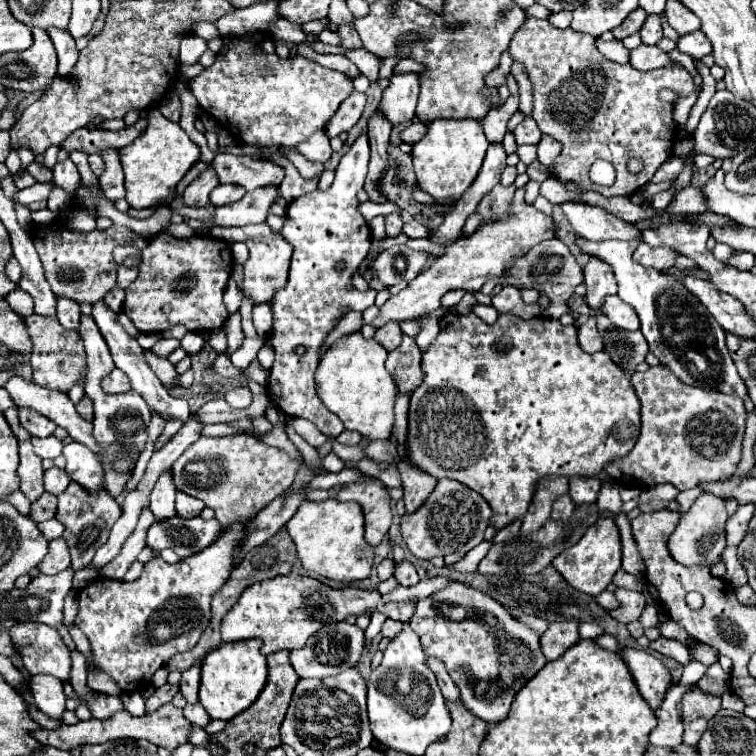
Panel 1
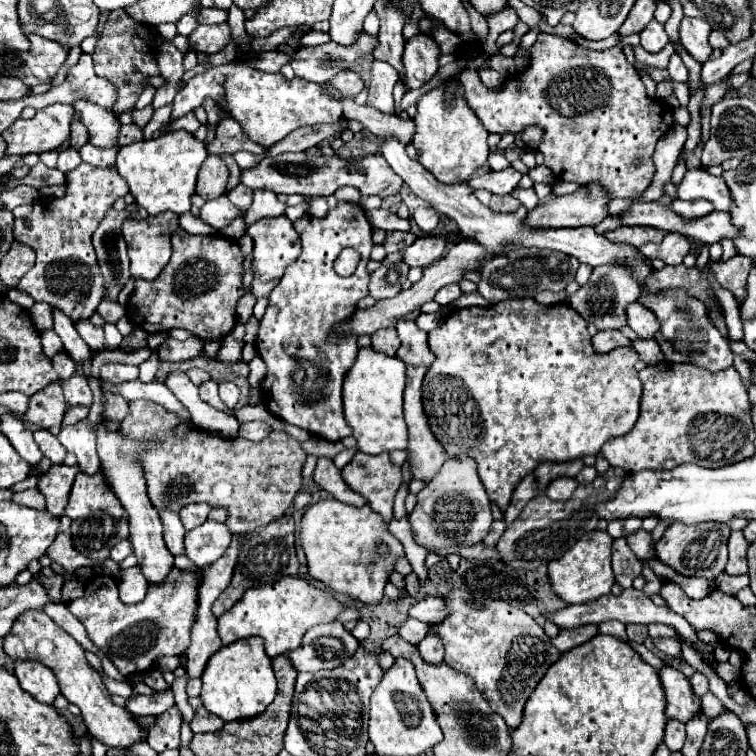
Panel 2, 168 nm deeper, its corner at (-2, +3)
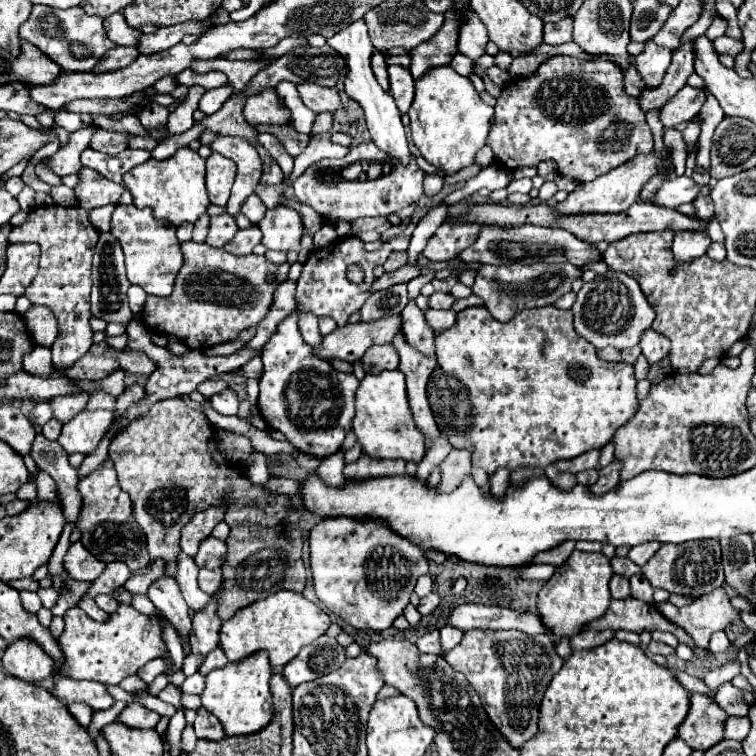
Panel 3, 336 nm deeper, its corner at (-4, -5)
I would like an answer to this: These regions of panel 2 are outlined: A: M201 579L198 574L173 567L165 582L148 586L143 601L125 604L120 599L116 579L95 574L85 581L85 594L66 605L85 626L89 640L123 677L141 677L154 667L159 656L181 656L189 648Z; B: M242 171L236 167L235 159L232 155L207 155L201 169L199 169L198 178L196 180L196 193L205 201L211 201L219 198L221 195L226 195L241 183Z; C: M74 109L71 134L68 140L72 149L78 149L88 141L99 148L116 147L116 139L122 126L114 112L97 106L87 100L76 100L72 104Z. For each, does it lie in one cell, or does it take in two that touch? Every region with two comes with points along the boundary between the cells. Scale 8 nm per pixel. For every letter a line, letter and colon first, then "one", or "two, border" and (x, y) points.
A: one
B: two, border (221, 156), (229, 172), (224, 194)
C: two, border (74, 110), (79, 113), (88, 134)

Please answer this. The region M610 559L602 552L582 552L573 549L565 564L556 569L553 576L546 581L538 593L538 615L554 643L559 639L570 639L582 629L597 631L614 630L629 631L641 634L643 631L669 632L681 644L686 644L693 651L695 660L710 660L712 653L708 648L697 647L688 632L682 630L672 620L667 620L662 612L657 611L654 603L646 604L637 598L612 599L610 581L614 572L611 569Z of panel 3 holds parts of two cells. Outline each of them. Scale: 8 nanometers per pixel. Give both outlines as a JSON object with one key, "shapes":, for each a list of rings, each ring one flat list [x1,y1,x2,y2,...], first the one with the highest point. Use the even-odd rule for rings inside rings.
{"shapes":[[[573,549,565,564,557,568,553,576,543,585,543,588,538,593,538,615,541,615,542,623,550,631,550,636,552,636,554,643,557,643,559,639,570,639,572,636,576,636,578,632,584,629,585,625,600,619,608,611,612,600,610,581,614,575,609,561,610,559,607,559,607,556,602,552,582,552,581,550]],[[637,598,612,599,608,611,600,619,584,626,584,629,597,631,629,631,641,634,643,631,669,632,681,644,686,644,693,651,695,660,710,660,712,653,708,648,697,647,688,632,682,630,672,620,667,620,662,612,657,611,654,603,646,604]]]}

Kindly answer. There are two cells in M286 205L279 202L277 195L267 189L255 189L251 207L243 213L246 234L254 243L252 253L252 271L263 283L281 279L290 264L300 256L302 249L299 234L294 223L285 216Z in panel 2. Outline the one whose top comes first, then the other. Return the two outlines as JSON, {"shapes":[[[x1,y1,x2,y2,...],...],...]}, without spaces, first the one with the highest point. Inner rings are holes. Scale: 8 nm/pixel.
{"shapes":[[[255,189,251,207,243,213,245,226,252,226,253,223,264,217,275,217,284,214,286,205,279,202,277,195,267,189]],[[284,213,275,217,260,218,252,226,247,227,246,230,246,234,252,238,254,243,252,253,252,271,254,275,258,276,263,283,281,279,287,266,290,266,299,258,300,249,302,249,294,223]]]}

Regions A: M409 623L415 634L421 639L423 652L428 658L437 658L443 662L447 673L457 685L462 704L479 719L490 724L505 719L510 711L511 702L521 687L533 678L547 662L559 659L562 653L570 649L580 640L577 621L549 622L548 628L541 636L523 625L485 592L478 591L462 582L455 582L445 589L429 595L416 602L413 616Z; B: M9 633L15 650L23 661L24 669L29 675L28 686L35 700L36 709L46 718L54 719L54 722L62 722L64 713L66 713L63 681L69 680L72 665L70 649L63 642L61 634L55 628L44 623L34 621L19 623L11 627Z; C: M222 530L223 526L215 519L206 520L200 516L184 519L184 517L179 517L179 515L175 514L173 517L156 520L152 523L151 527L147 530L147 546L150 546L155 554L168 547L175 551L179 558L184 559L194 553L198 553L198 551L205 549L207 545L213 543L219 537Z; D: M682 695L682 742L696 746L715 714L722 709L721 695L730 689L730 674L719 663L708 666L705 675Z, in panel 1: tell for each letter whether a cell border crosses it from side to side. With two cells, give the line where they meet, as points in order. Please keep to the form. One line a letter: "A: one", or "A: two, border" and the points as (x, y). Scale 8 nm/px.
A: two, border (540, 636), (540, 652), (547, 661)
B: two, border (29, 676), (44, 673), (56, 676), (62, 682)
C: one
D: two, border (695, 685), (708, 692), (720, 696)

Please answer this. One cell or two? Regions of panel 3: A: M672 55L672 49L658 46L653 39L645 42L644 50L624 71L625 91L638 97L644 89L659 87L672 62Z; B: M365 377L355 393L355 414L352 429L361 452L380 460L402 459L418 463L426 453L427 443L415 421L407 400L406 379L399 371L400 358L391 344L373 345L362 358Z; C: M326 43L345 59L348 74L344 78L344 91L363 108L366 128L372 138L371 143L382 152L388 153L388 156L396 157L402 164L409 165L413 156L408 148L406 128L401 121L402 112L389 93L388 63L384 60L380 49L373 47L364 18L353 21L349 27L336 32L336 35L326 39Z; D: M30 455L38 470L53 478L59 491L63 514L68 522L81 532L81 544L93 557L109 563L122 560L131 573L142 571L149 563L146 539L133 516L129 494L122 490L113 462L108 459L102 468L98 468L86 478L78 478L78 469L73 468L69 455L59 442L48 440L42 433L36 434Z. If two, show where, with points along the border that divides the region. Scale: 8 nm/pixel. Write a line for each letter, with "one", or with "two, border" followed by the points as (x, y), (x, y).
A: two, border (632, 60), (638, 74), (646, 88)
B: two, border (397, 369), (387, 369), (376, 373), (366, 372)
C: two, border (375, 48), (370, 56), (370, 67), (376, 81), (388, 91)
D: two, border (80, 479), (76, 483), (76, 489), (81, 501), (76, 523)

